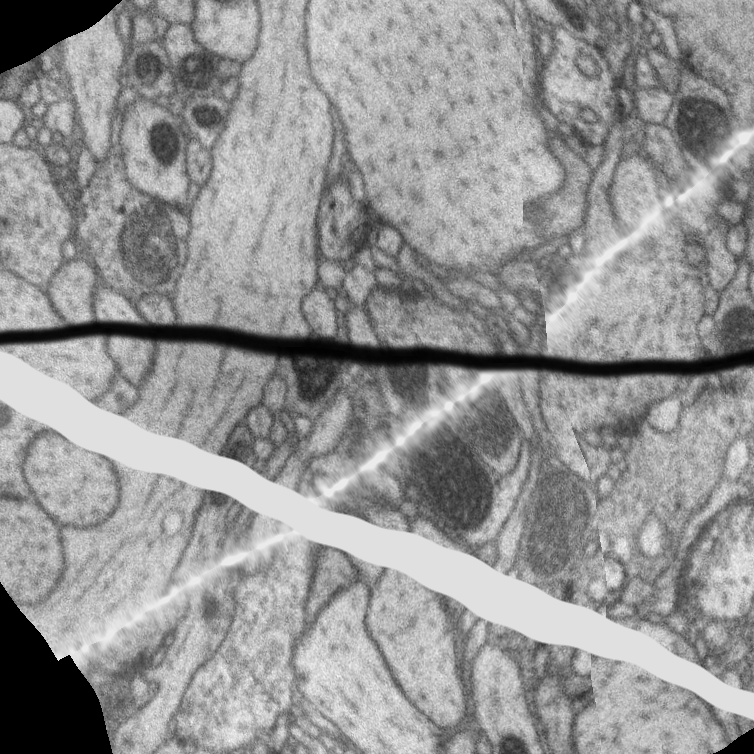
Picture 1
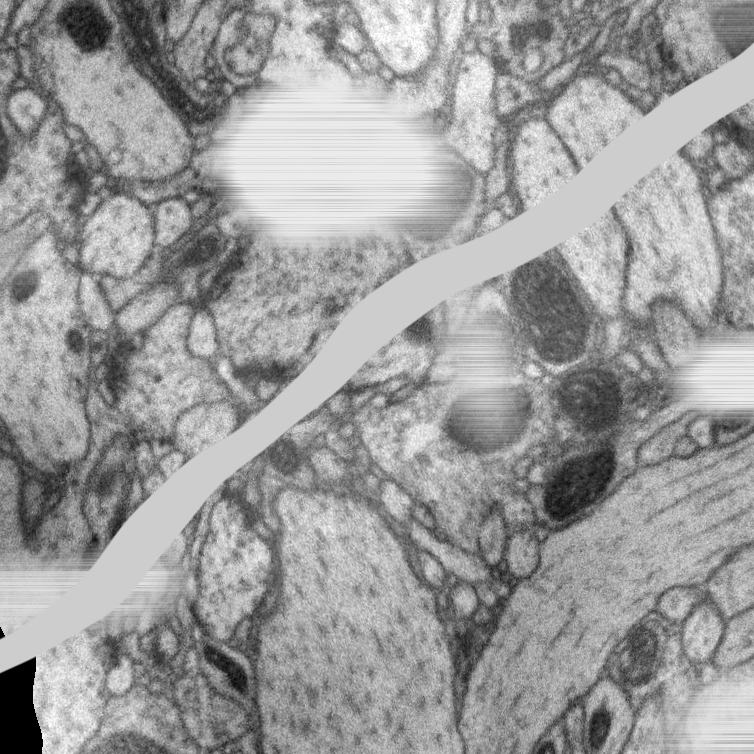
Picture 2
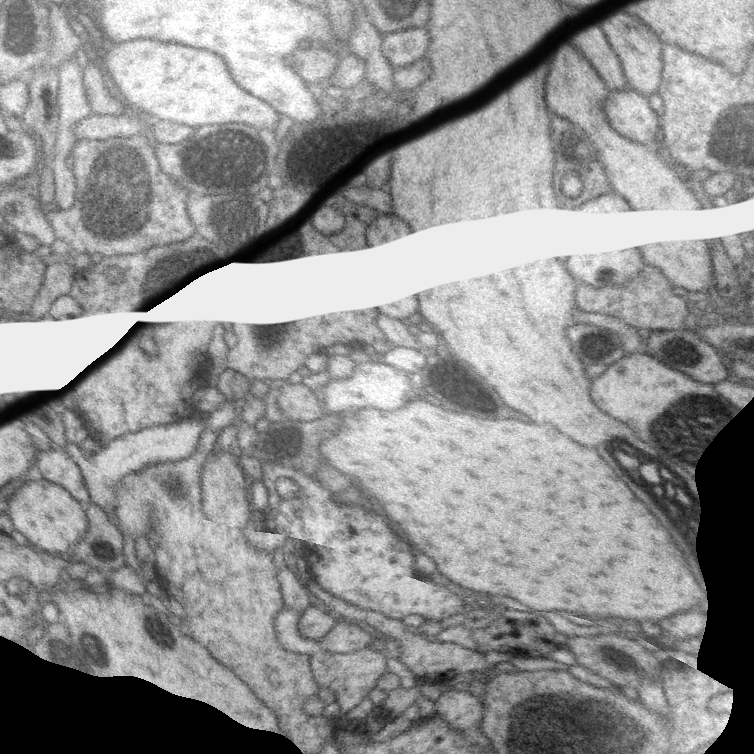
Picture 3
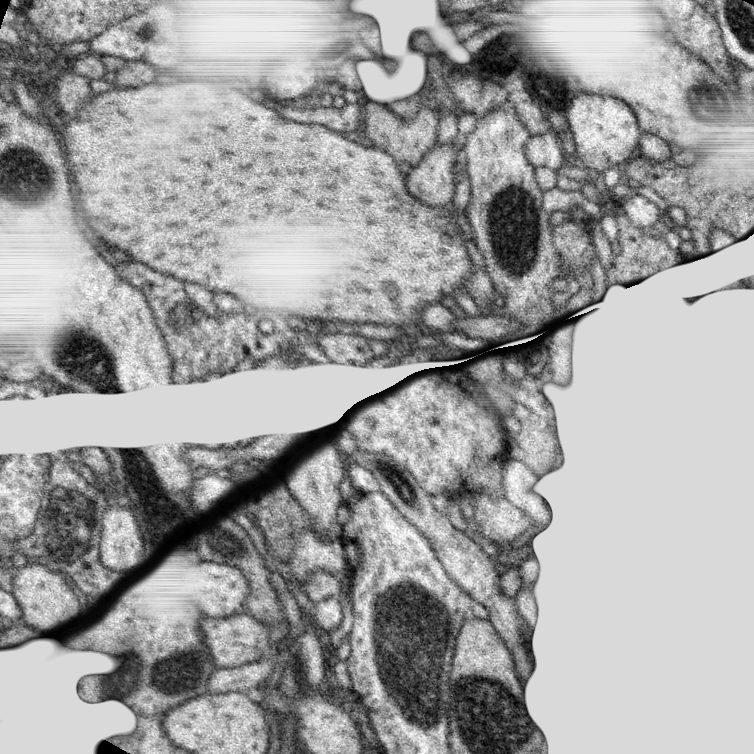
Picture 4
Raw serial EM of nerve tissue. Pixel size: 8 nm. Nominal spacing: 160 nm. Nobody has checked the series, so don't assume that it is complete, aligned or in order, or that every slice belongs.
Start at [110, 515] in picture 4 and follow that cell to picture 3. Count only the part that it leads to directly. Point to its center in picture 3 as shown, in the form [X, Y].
[575, 87]

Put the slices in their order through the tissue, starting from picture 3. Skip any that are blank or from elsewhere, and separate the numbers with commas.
3, 2, 1, 4

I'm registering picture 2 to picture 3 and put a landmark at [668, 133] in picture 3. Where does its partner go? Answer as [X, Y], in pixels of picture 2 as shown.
[695, 685]

